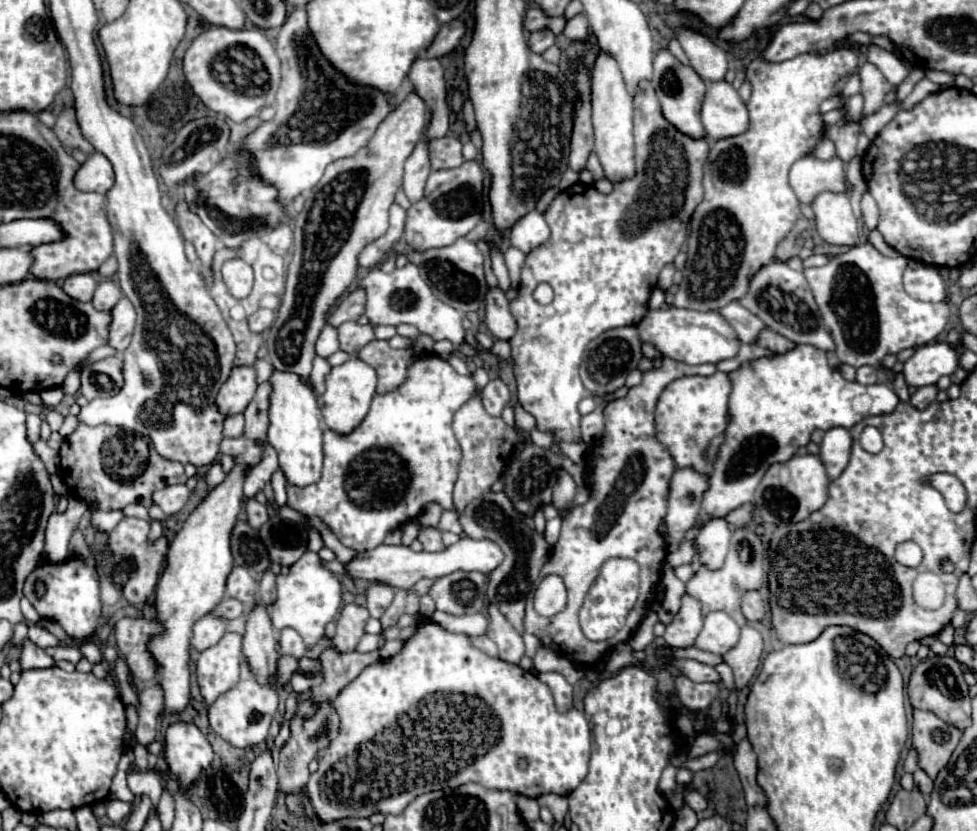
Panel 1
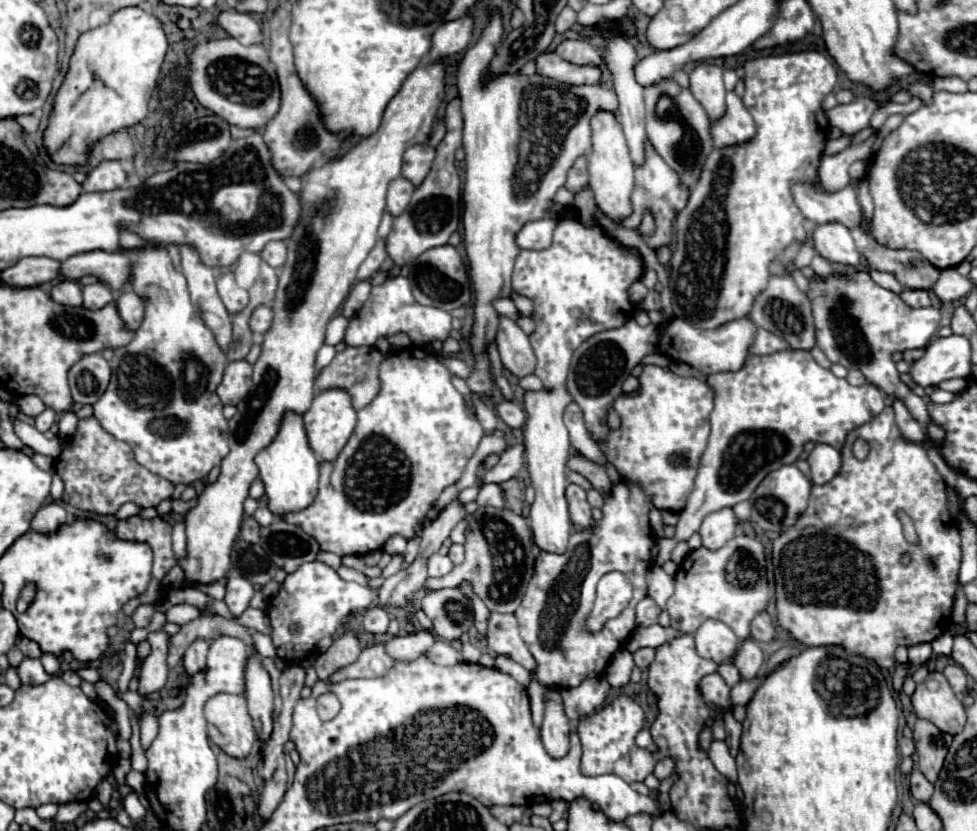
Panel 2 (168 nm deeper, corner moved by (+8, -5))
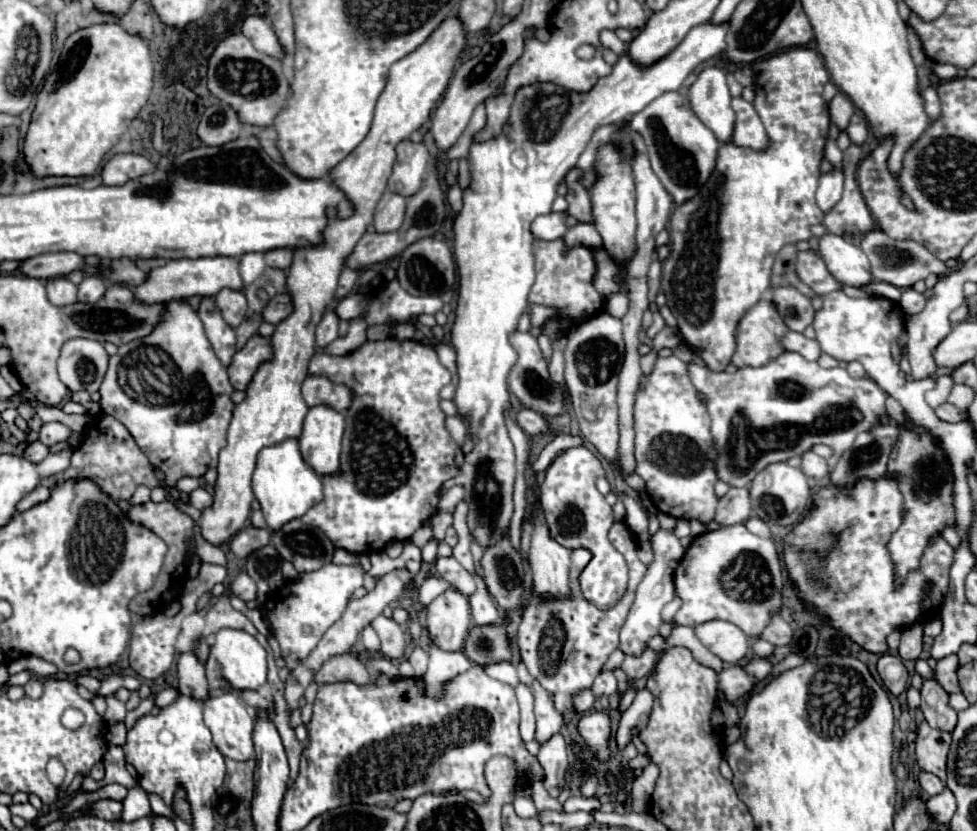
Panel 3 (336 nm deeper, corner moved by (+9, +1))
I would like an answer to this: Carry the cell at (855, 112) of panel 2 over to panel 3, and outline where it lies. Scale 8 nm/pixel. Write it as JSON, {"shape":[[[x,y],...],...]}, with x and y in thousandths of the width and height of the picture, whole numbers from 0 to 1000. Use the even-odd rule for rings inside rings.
{"shape":[[[873,137],[873,142],[871,142],[871,147],[869,147],[869,152],[867,152],[865,159],[867,159],[867,164],[871,166],[873,173],[881,176],[885,171],[885,166],[887,166],[887,159],[889,159],[887,144],[881,137]]]}

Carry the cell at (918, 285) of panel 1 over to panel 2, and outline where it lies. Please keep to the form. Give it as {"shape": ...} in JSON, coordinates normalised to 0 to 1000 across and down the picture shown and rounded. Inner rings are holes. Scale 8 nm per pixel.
{"shape":[[[925,349],[925,351],[921,351],[921,359],[929,368],[936,368],[936,371],[952,368],[952,354],[950,354],[950,349]]]}

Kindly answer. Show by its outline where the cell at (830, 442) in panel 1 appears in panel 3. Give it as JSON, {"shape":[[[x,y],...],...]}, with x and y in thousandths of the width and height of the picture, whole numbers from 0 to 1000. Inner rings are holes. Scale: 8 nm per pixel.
{"shape":[[[824,544],[822,549],[820,549],[820,566],[822,566],[822,570],[824,573],[828,573],[828,575],[836,575],[836,578],[842,578],[846,570],[849,570],[849,561],[846,561],[846,554],[844,551],[840,551],[840,549],[836,549],[834,544]]]}

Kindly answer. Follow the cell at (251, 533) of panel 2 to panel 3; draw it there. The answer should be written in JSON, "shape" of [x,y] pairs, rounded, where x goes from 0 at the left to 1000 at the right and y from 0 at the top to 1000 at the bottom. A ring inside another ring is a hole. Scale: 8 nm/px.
{"shape":[[[253,633],[247,640],[243,640],[236,650],[236,662],[245,674],[253,674],[253,669],[257,664],[261,664],[263,659],[269,659],[277,652],[277,638],[273,635],[259,635]]]}

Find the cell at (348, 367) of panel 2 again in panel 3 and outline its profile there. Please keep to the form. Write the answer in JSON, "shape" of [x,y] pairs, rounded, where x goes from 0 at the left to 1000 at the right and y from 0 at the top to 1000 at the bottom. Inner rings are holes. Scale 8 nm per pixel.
{"shape":[[[314,452],[308,465],[308,474],[316,491],[331,486],[345,496],[351,496],[359,486],[357,467],[353,467],[351,462],[341,462],[333,452]]]}

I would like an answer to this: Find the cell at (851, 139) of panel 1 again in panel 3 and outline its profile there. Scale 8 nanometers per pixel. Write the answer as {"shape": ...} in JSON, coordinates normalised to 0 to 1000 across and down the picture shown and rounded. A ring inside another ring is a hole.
{"shape":[[[853,202],[851,207],[842,209],[838,217],[838,226],[836,226],[836,248],[840,250],[842,258],[851,255],[851,250],[861,241],[863,233],[863,207]]]}

